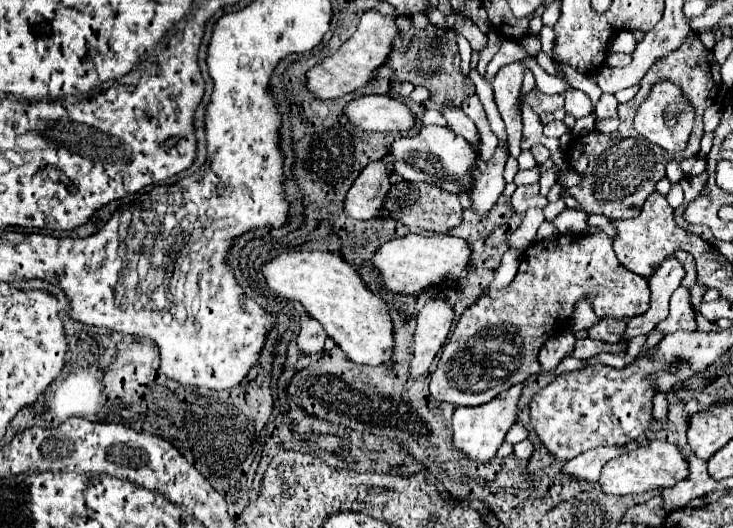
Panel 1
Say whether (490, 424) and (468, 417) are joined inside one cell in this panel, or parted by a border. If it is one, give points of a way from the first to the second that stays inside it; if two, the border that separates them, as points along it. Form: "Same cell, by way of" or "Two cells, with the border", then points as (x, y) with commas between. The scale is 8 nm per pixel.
Same cell, by way of (479, 419)

